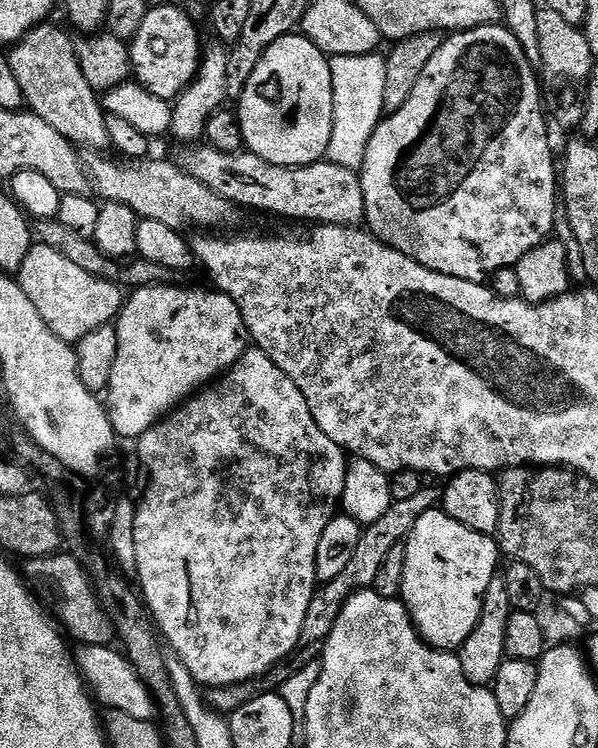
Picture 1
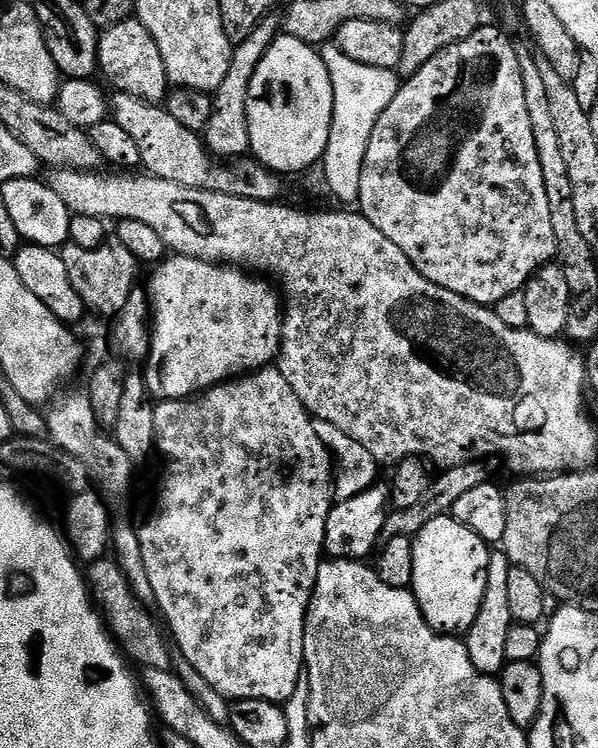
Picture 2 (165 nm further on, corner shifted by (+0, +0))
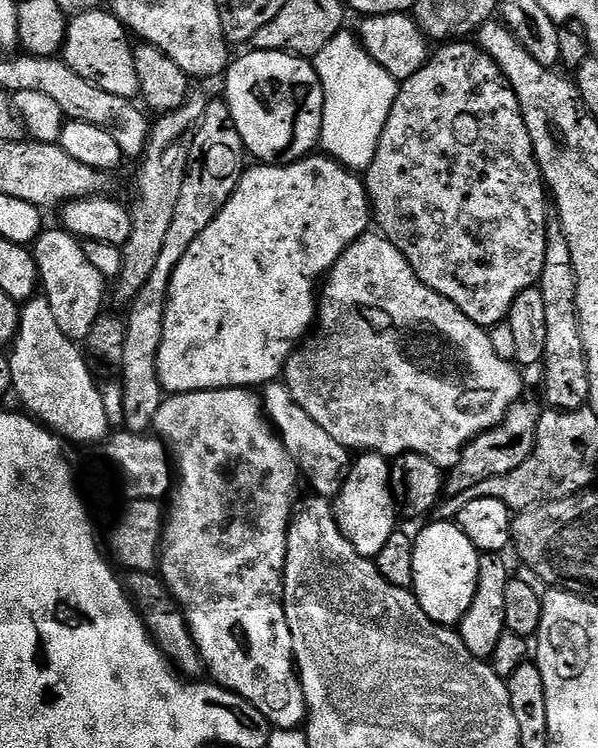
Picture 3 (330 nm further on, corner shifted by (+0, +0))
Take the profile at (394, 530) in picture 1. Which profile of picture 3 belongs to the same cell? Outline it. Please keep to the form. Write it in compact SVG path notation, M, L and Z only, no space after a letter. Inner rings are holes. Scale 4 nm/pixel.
M521 398L510 406L502 423L473 438L462 449L458 462L447 473L447 495L457 496L478 486L478 482L487 482L490 478L510 474L510 470L518 470L518 466L522 466L522 462L526 462L526 458L530 458L537 451L541 411L541 405L538 406L527 398Z

